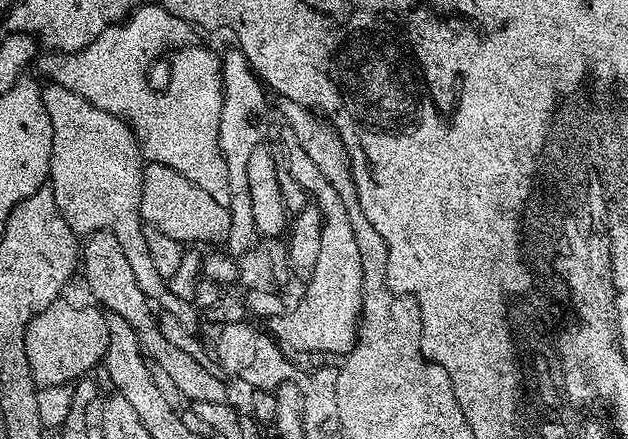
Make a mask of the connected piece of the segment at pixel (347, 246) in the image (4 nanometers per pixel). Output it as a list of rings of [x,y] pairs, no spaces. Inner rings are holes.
[[[330,188],[330,224],[324,224],[322,228],[317,263],[320,270],[314,270],[307,303],[300,312],[276,321],[276,330],[281,330],[284,338],[305,349],[340,350],[349,345],[356,312],[362,306],[362,259],[358,256],[358,244],[354,240],[350,220],[334,188]],[[330,332],[336,332],[336,336],[340,334],[344,338],[332,338]]]

